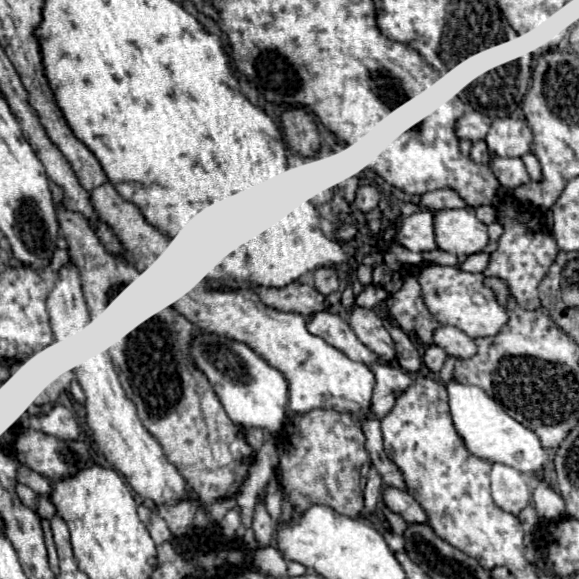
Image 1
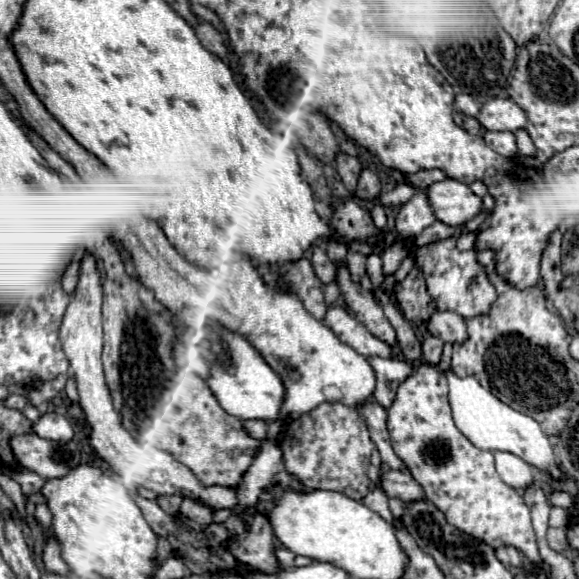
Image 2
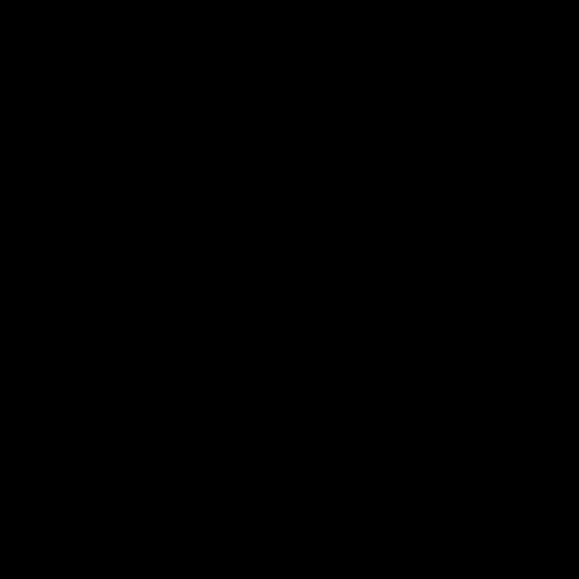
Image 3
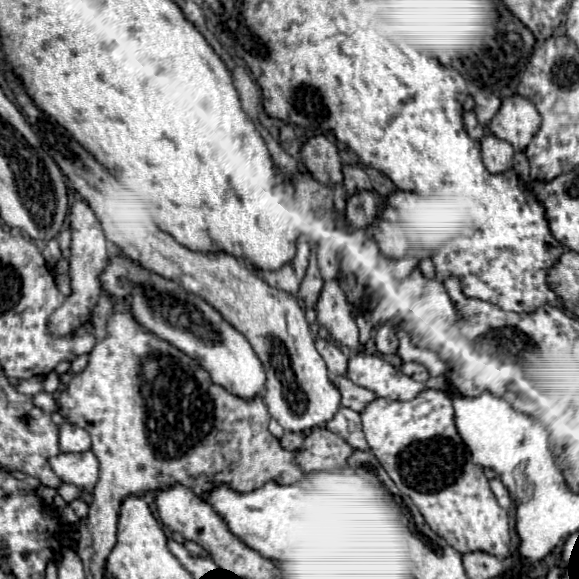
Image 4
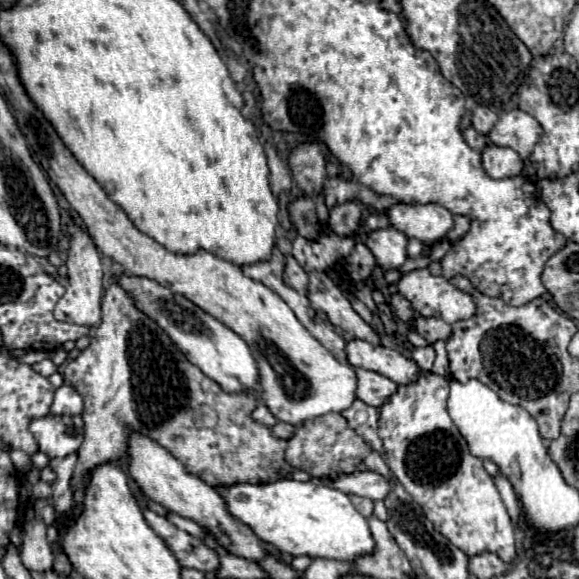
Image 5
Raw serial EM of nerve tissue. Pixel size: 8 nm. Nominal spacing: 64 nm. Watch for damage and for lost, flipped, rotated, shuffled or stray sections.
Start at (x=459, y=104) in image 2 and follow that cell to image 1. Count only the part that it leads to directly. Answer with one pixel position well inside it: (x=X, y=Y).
(x=474, y=127)

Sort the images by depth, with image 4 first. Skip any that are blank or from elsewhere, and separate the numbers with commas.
4, 5, 2, 1

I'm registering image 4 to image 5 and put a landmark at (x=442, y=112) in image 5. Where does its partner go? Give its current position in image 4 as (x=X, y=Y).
(x=439, y=97)

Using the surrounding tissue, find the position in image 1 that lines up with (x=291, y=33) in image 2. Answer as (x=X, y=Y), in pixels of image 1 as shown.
(x=289, y=23)

